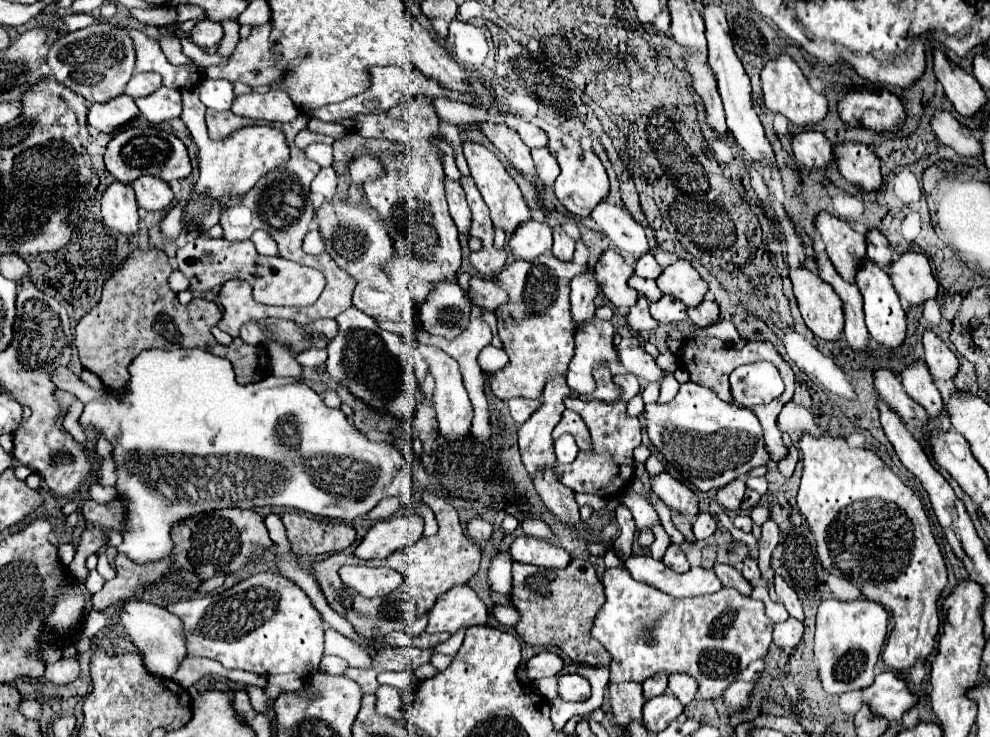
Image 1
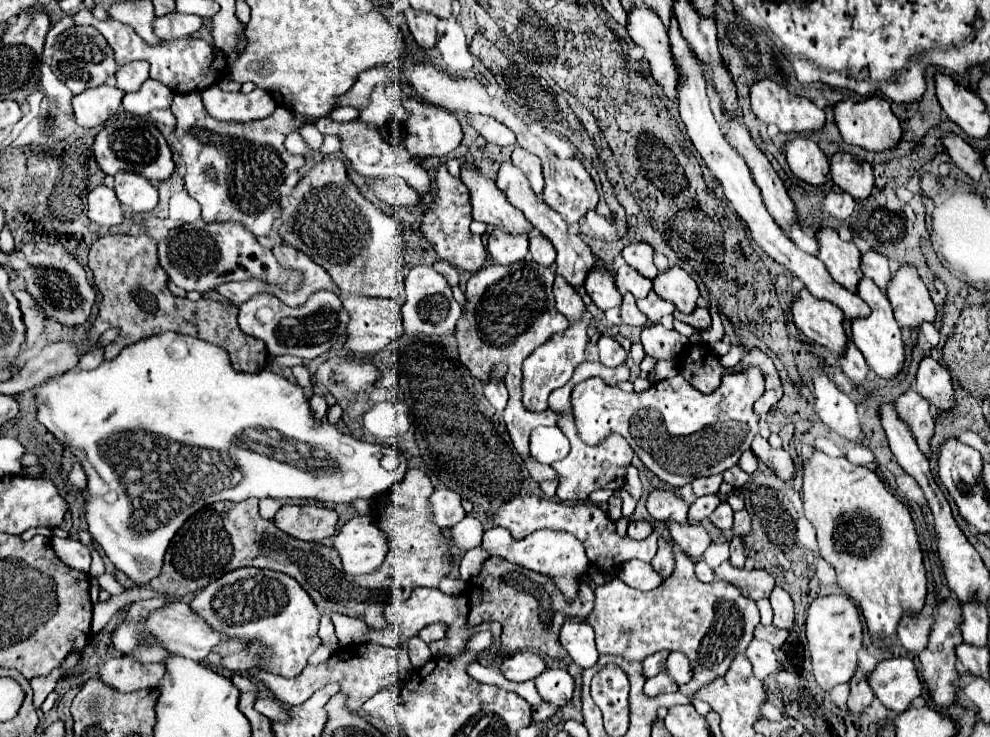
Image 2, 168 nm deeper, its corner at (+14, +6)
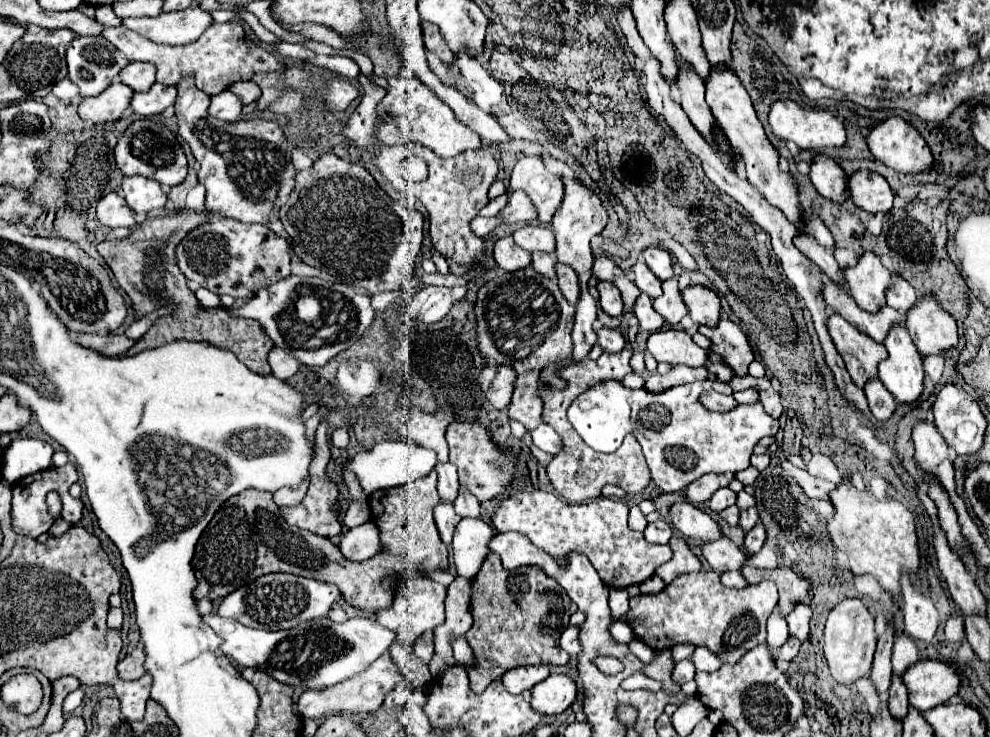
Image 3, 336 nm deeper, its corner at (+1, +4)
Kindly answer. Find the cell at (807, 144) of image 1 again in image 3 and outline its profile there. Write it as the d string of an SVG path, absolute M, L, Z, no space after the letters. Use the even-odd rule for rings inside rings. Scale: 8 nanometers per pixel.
M814 156L810 164L810 180L814 188L832 202L844 202L846 198L850 198L848 174L830 156Z

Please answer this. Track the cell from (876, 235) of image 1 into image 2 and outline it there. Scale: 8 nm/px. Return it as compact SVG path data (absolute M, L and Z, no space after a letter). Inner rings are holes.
M875 250L865 252L861 260L861 270L869 280L873 280L879 286L881 292L887 290L889 280L891 280L891 270L889 270L889 262L885 256L881 256Z

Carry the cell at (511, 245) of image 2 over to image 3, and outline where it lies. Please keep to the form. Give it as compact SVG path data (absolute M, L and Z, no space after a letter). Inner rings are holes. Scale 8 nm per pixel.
M504 236L504 238L496 240L496 244L494 244L494 260L506 272L514 272L514 270L530 266L532 258L530 258L530 252L522 250L512 240L512 236Z

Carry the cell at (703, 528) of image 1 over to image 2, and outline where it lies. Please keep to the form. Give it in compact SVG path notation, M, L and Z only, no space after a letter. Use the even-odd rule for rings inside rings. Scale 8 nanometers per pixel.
M709 494L709 496L701 496L697 498L691 506L689 506L689 520L699 522L703 518L707 518L717 506L719 506L719 496L717 494Z

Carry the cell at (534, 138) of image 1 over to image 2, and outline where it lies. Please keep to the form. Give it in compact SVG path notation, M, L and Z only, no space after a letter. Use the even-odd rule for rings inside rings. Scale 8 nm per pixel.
M473 116L473 124L471 126L479 132L479 136L483 136L491 144L497 144L497 146L511 146L511 144L515 144L515 134L507 126L497 122L495 118Z

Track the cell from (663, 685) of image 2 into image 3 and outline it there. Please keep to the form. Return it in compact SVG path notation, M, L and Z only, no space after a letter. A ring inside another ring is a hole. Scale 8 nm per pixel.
M682 660L682 662L678 662L678 664L674 666L674 670L672 670L672 680L674 680L678 686L682 686L682 684L690 682L690 680L694 678L694 674L696 674L694 664L690 664L690 660Z

